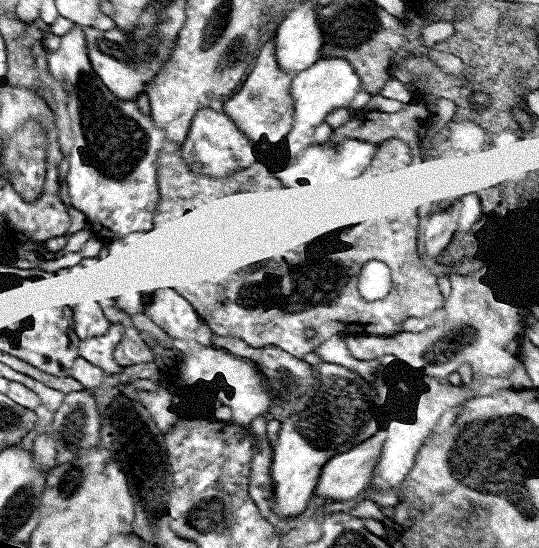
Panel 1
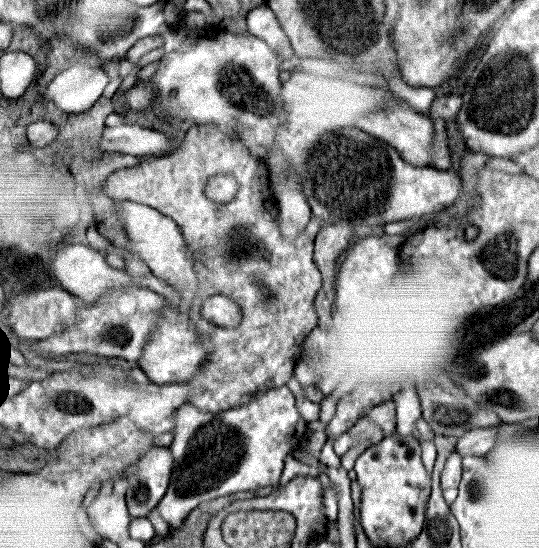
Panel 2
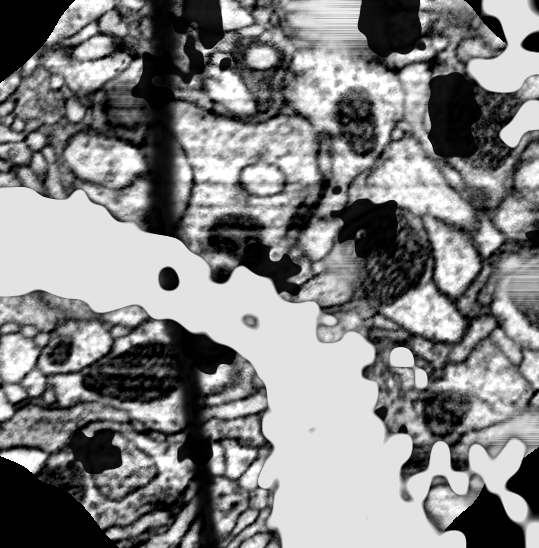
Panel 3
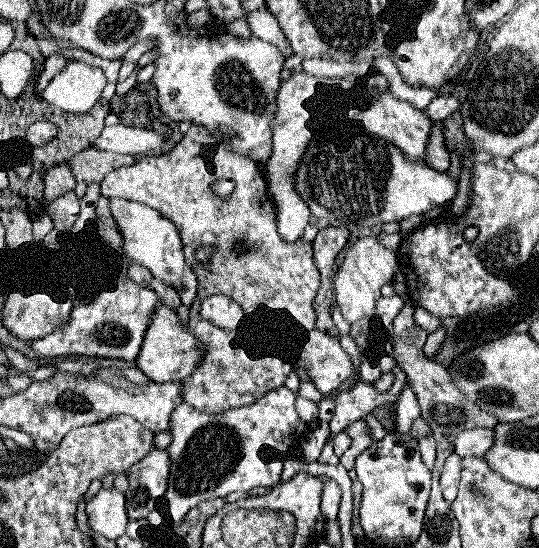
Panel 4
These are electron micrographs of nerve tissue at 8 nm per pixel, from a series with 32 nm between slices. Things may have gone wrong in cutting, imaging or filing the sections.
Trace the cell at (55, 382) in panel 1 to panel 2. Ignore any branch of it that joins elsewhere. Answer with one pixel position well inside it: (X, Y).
(422, 432)

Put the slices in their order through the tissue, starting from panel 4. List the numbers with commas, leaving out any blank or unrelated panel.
4, 2, 3, 1

